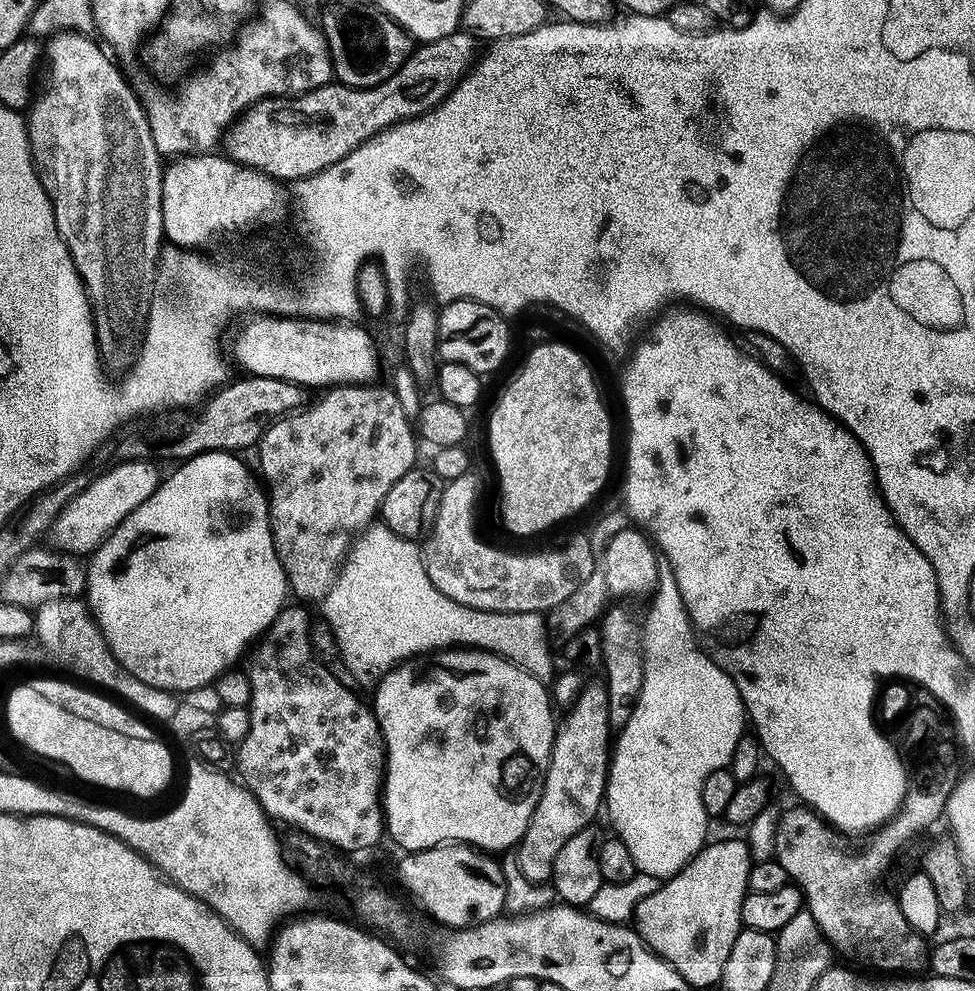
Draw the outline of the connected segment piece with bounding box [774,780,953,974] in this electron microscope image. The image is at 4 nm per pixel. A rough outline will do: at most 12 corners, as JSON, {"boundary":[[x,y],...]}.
{"boundary":[[953,785],[913,787],[859,838],[807,806],[779,813],[776,855],[835,951],[920,974],[929,941],[872,887],[945,815]]}

